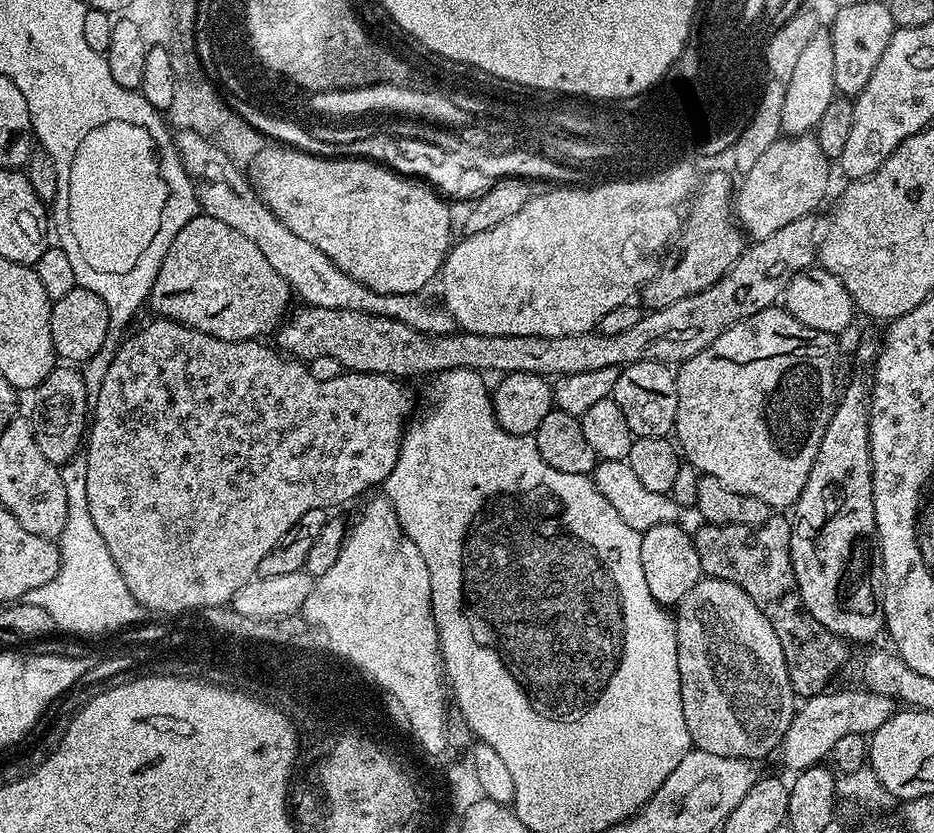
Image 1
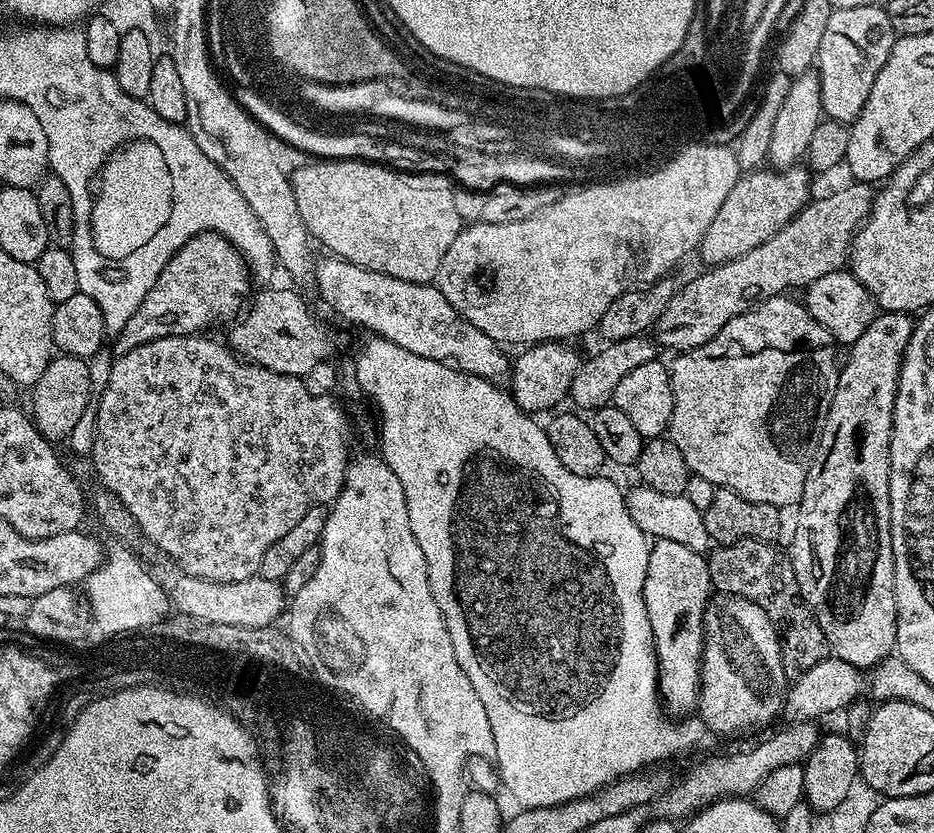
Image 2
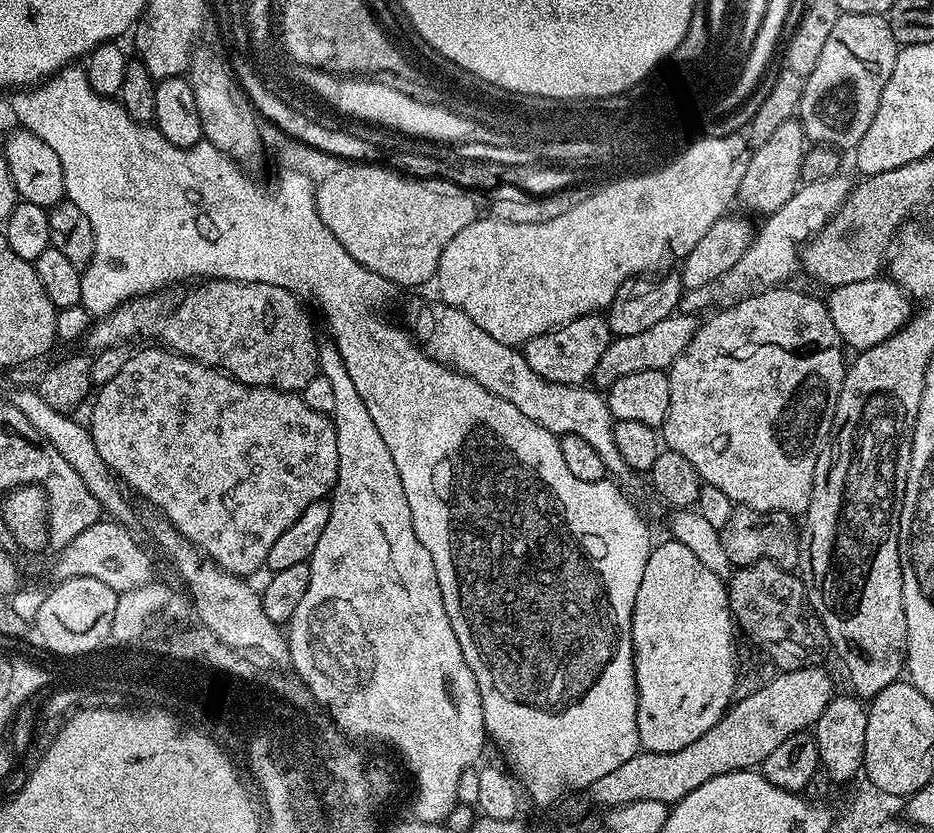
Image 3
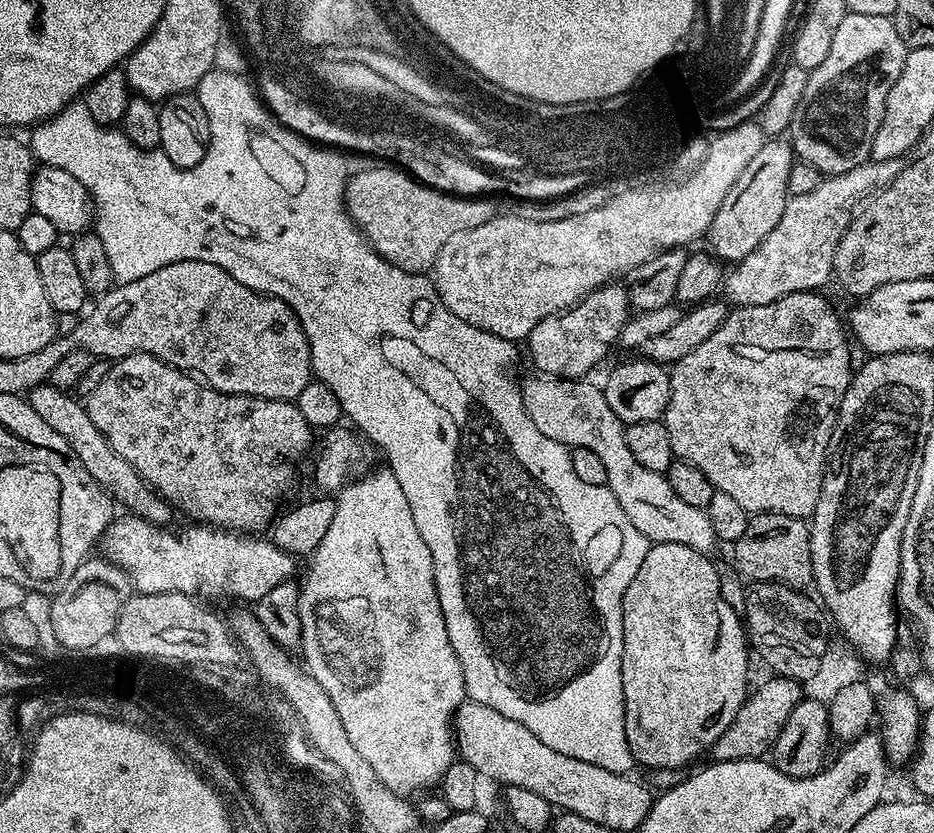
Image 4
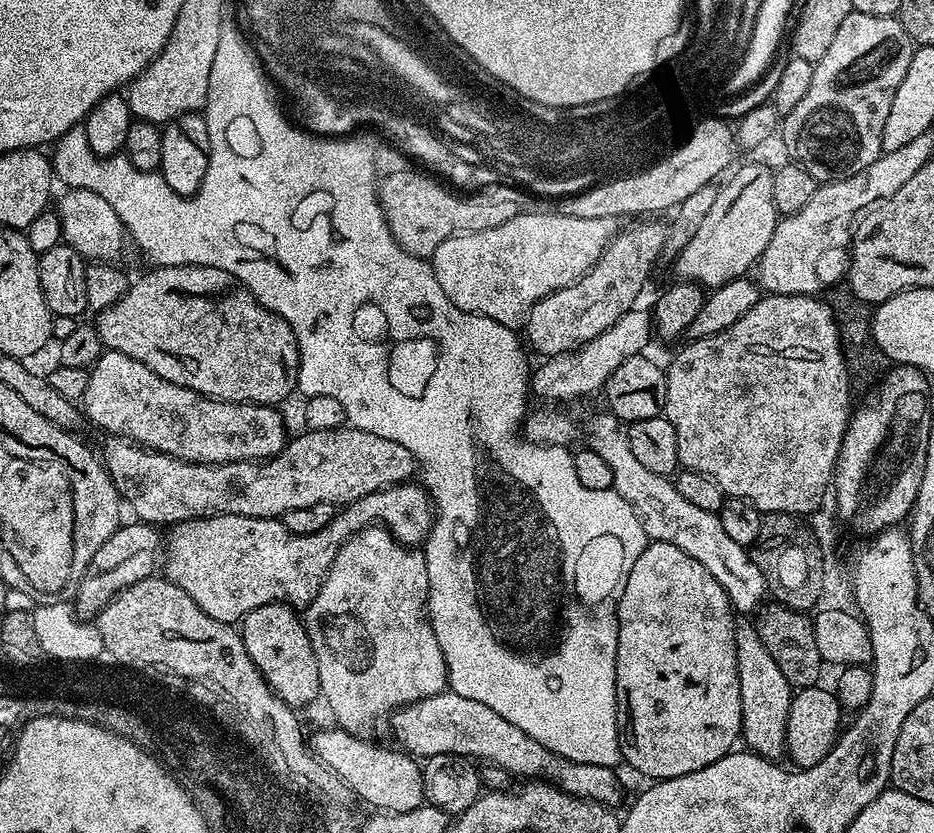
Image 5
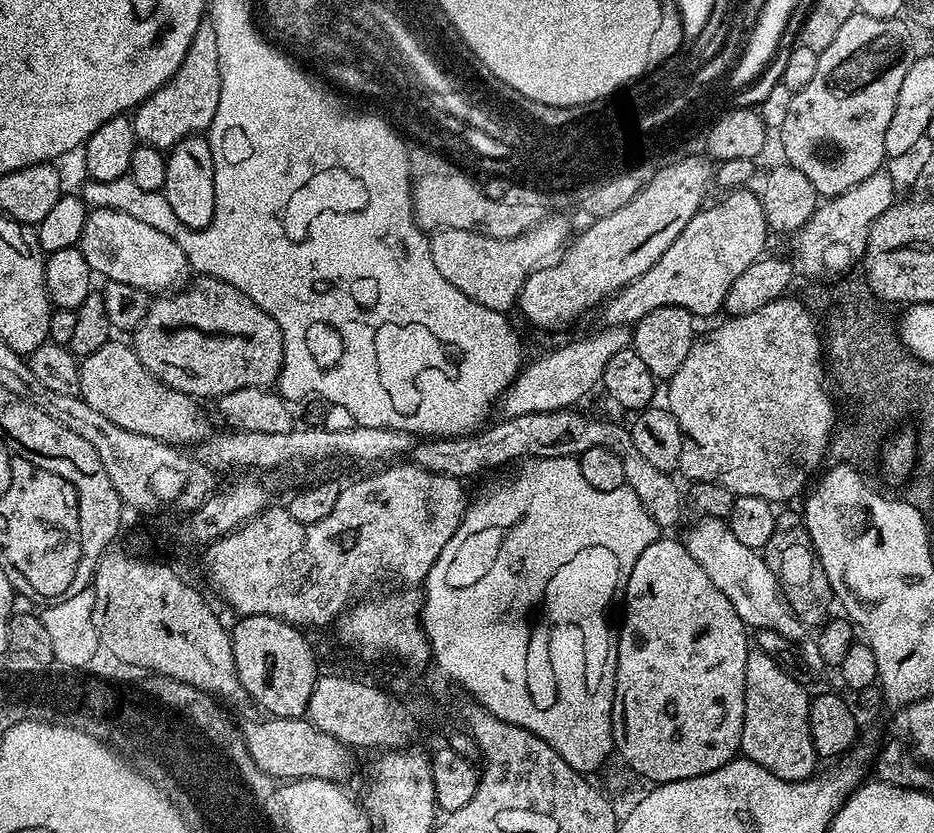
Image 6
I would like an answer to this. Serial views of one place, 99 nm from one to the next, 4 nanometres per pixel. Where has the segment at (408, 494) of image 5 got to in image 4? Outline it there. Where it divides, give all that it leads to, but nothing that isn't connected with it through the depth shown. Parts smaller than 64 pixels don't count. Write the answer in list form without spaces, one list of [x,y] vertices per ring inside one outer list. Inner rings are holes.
[[[133,514],[117,515],[104,531],[98,545],[103,559],[116,564],[128,575],[133,589],[137,593],[170,594],[181,592],[193,598],[210,596],[216,600],[249,600],[255,602],[262,594],[270,594],[274,586],[282,586],[282,582],[295,577],[297,561],[286,550],[282,550],[271,538],[260,534],[234,532],[227,528],[212,527],[199,522],[193,523],[192,528],[185,530],[181,536],[175,536],[172,528],[152,524],[141,516]]]

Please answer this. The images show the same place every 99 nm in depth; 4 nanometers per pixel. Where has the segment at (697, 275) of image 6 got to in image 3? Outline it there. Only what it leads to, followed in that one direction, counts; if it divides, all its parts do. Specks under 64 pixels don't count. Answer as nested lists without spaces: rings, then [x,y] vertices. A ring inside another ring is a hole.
[[[793,118],[782,122],[782,126],[774,130],[772,137],[767,142],[762,142],[762,146],[755,148],[749,155],[738,197],[738,204],[745,208],[743,211],[767,214],[777,212],[779,208],[786,206],[786,202],[790,202],[790,198],[802,183],[800,171],[805,151],[806,137],[799,119]]]

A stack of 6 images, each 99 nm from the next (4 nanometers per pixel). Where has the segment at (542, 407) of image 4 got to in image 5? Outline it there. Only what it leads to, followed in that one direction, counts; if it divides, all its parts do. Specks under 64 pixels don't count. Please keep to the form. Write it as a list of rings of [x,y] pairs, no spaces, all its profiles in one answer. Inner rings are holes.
[[[601,410],[593,418],[590,448],[610,466],[613,471],[612,487],[619,496],[626,498],[626,502],[630,502],[649,541],[670,542],[686,550],[690,558],[698,558],[698,562],[702,562],[702,566],[706,566],[706,570],[714,574],[718,586],[726,590],[728,601],[737,613],[752,614],[761,607],[760,599],[764,596],[766,581],[762,570],[753,562],[749,549],[738,546],[738,542],[726,535],[726,529],[722,527],[717,513],[702,510],[699,506],[686,502],[686,498],[678,494],[675,483],[669,477],[650,474],[650,470],[646,470],[646,466],[642,466],[642,462],[634,458],[634,453],[630,450],[627,427],[618,417],[607,410]]]

